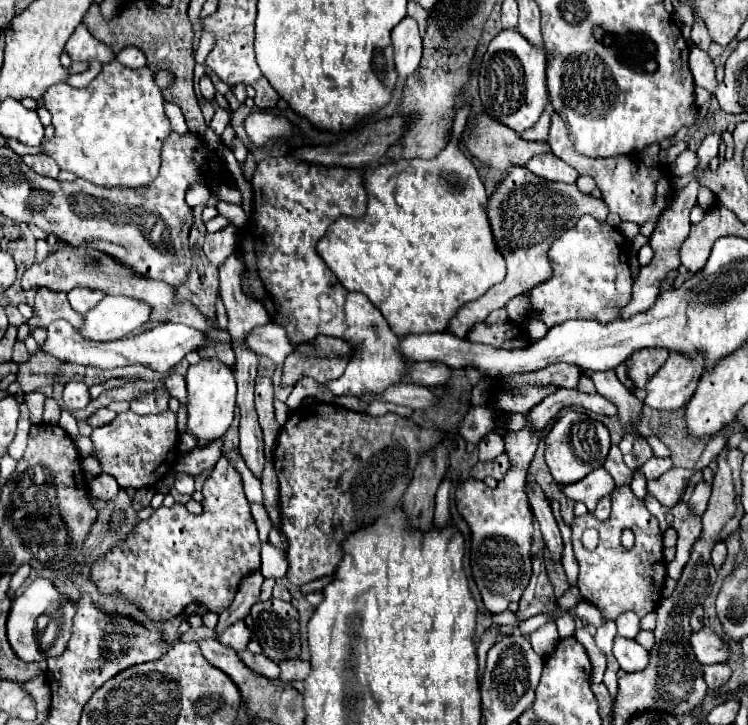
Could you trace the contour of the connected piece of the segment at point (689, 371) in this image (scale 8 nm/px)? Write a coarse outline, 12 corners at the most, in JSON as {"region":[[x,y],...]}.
{"region":[[670,352],[646,384],[646,404],[684,406],[704,372],[704,356]]}

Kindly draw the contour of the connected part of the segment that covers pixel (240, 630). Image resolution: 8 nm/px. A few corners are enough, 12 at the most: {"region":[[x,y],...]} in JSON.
{"region":[[242,620],[220,636],[220,644],[246,650],[250,630]]}

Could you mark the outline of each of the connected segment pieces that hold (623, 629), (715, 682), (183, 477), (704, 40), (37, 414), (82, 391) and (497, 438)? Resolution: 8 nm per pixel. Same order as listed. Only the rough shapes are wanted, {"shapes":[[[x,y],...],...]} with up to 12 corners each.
{"shapes":[[[624,612],[616,618],[618,634],[636,638],[640,618],[634,612]],[[728,664],[704,666],[710,690],[724,686],[730,676]],[[177,472],[173,487],[179,493],[192,495],[194,478]],[[698,16],[692,24],[692,42],[708,50],[712,38],[704,20]],[[40,392],[24,395],[33,425],[43,422],[46,396]],[[68,382],[62,400],[66,410],[80,410],[90,402],[88,386]],[[488,432],[478,444],[482,462],[494,460],[504,452],[504,440],[496,432]]]}

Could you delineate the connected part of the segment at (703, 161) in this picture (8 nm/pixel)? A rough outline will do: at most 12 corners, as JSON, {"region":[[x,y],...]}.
{"region":[[708,134],[696,150],[700,168],[718,156],[720,134]]}

